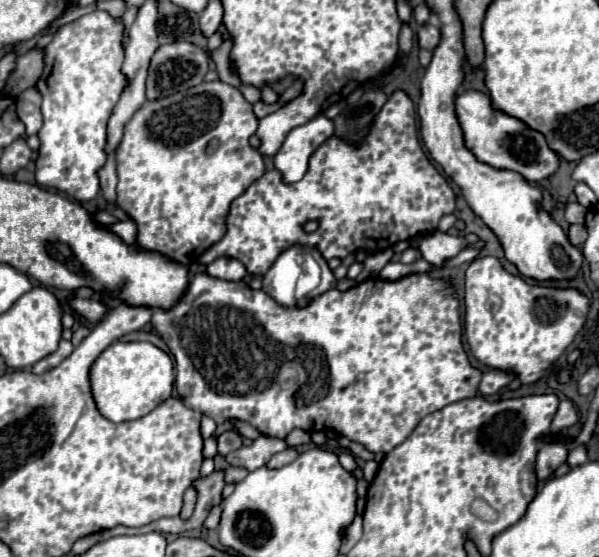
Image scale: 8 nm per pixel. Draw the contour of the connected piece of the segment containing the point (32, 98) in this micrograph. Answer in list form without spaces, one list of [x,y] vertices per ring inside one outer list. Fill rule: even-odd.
[[[36,88],[24,90],[24,92],[16,98],[16,114],[18,114],[18,120],[20,120],[20,122],[24,124],[24,128],[26,128],[26,136],[38,134],[38,130],[42,128],[40,102],[42,102],[42,96],[38,94]]]

